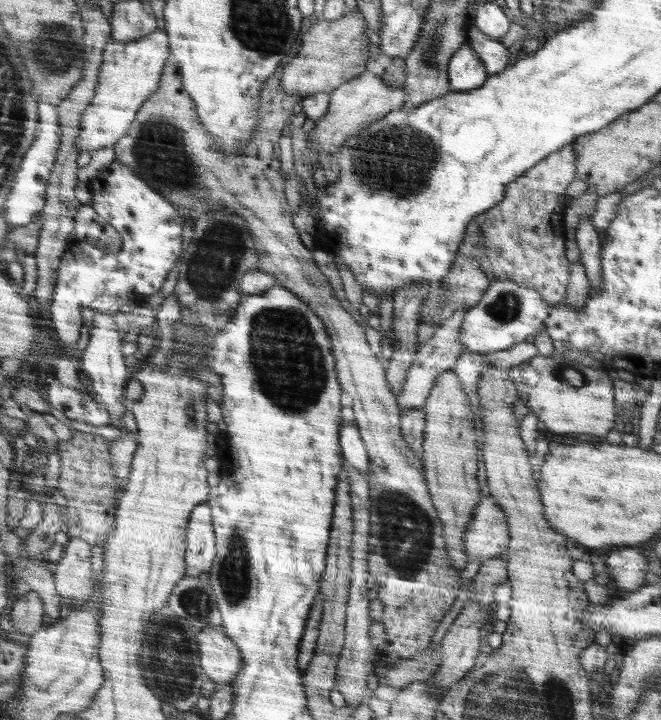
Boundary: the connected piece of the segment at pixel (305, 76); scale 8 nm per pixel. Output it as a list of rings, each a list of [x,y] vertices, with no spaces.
[[[345,11],[342,17],[336,20],[318,20],[310,23],[304,33],[303,46],[300,53],[281,68],[282,89],[288,94],[301,94],[308,97],[320,92],[332,92],[345,82],[362,74],[366,70],[366,60],[368,60],[368,34],[364,30],[369,30],[366,26],[361,12],[350,13]]]

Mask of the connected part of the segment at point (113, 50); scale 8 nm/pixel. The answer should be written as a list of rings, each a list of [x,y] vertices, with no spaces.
[[[160,29],[132,42],[109,40],[102,58],[96,92],[81,120],[81,152],[113,147],[127,136],[127,130],[138,116],[139,109],[159,90],[161,74],[164,73],[165,66],[172,61],[170,39],[167,37],[167,31]]]

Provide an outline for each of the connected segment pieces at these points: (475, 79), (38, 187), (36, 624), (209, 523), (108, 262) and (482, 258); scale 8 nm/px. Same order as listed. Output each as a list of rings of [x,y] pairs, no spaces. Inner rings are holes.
[[[468,45],[460,46],[449,66],[451,91],[474,90],[482,86],[487,77],[485,66],[480,62],[478,54]]]
[[[53,102],[39,103],[41,114],[40,131],[32,148],[24,159],[23,168],[19,170],[16,184],[12,188],[12,195],[7,202],[6,218],[12,228],[28,226],[32,224],[33,218],[38,213],[44,213],[47,205],[47,194],[51,176],[59,160],[59,152],[63,146],[63,132],[59,106]]]
[[[34,590],[25,595],[23,602],[16,602],[11,612],[16,631],[27,633],[29,636],[33,636],[44,627],[46,615],[45,602]]]
[[[207,502],[195,506],[190,516],[187,538],[187,573],[198,577],[209,572],[216,553],[214,519]]]
[[[114,160],[110,166],[98,170],[88,183],[94,202],[91,207],[119,232],[123,243],[115,253],[100,251],[98,247],[91,248],[88,251],[88,270],[78,270],[78,254],[67,252],[60,263],[59,281],[51,304],[51,323],[61,338],[56,376],[64,384],[80,389],[84,395],[92,392],[80,380],[84,359],[75,354],[84,326],[80,310],[88,307],[101,313],[116,314],[143,304],[144,298],[160,290],[182,250],[180,214],[164,195],[148,186],[134,170]]]
[[[570,144],[552,153],[552,158],[545,158],[544,162],[540,162],[540,166],[536,166],[536,170],[524,174],[524,178],[516,178],[516,182],[512,181],[512,186],[508,186],[508,198],[504,198],[500,206],[496,205],[498,210],[487,210],[469,222],[464,241],[457,250],[458,258],[476,259],[490,281],[508,277],[517,285],[537,290],[547,305],[558,304],[564,296],[567,296],[566,284],[569,284],[568,272],[571,272],[568,270],[568,258],[564,246],[562,194],[567,192],[577,175],[577,154],[574,144]]]

